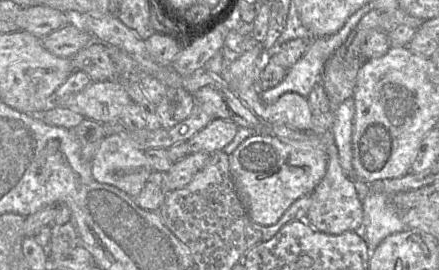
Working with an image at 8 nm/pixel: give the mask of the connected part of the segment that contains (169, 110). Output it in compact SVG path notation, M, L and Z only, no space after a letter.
M168 87L165 96L156 105L162 128L170 128L185 120L195 105L194 97L183 87Z

